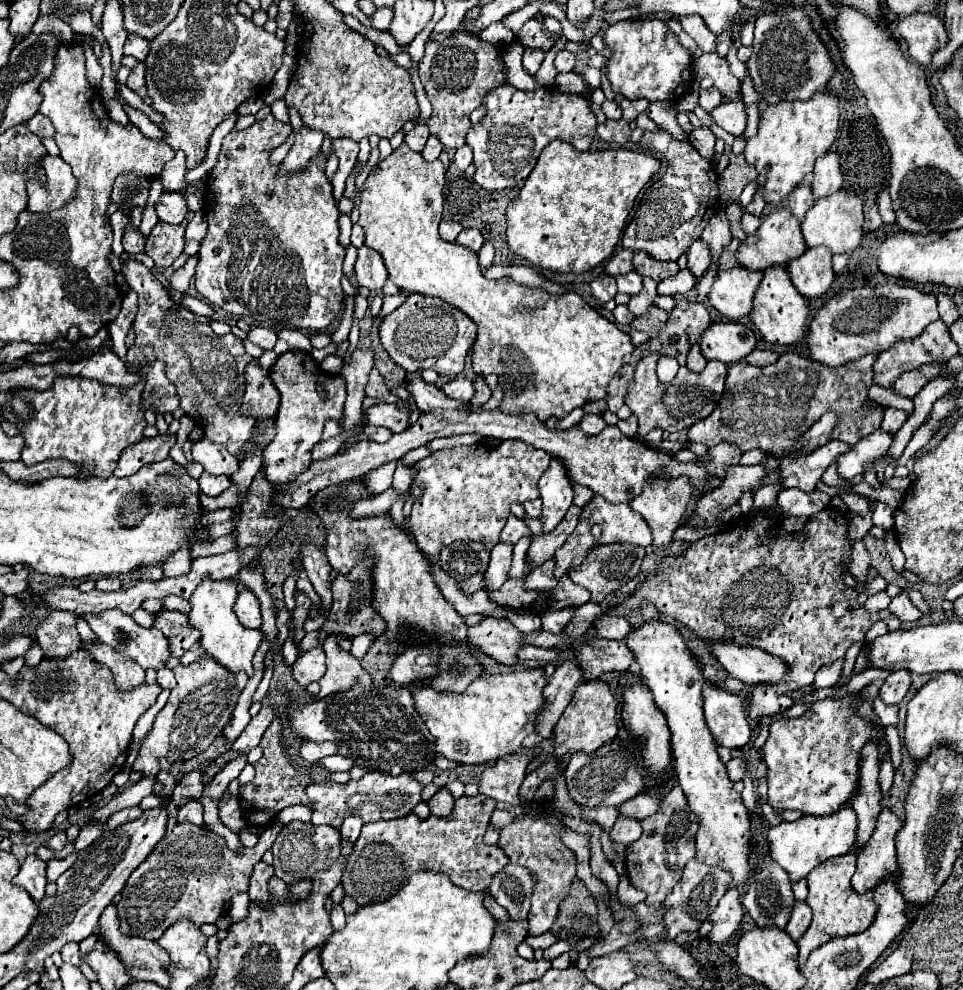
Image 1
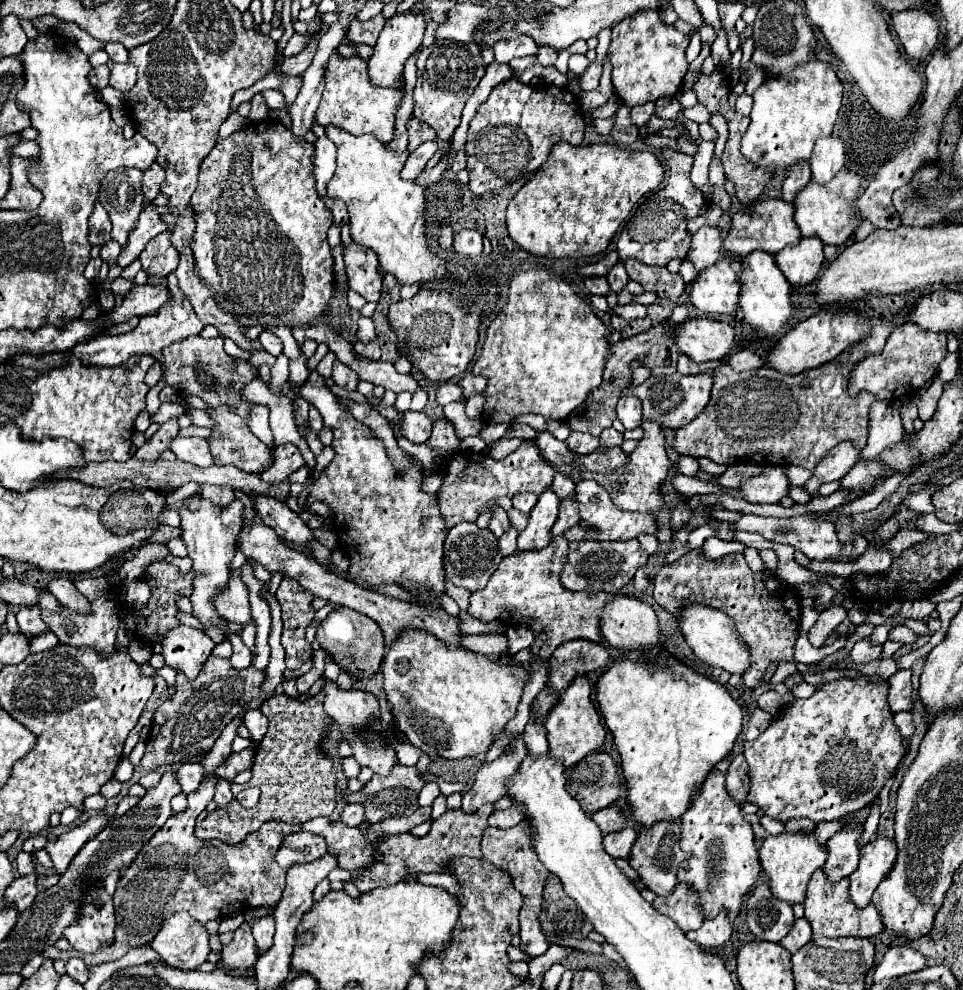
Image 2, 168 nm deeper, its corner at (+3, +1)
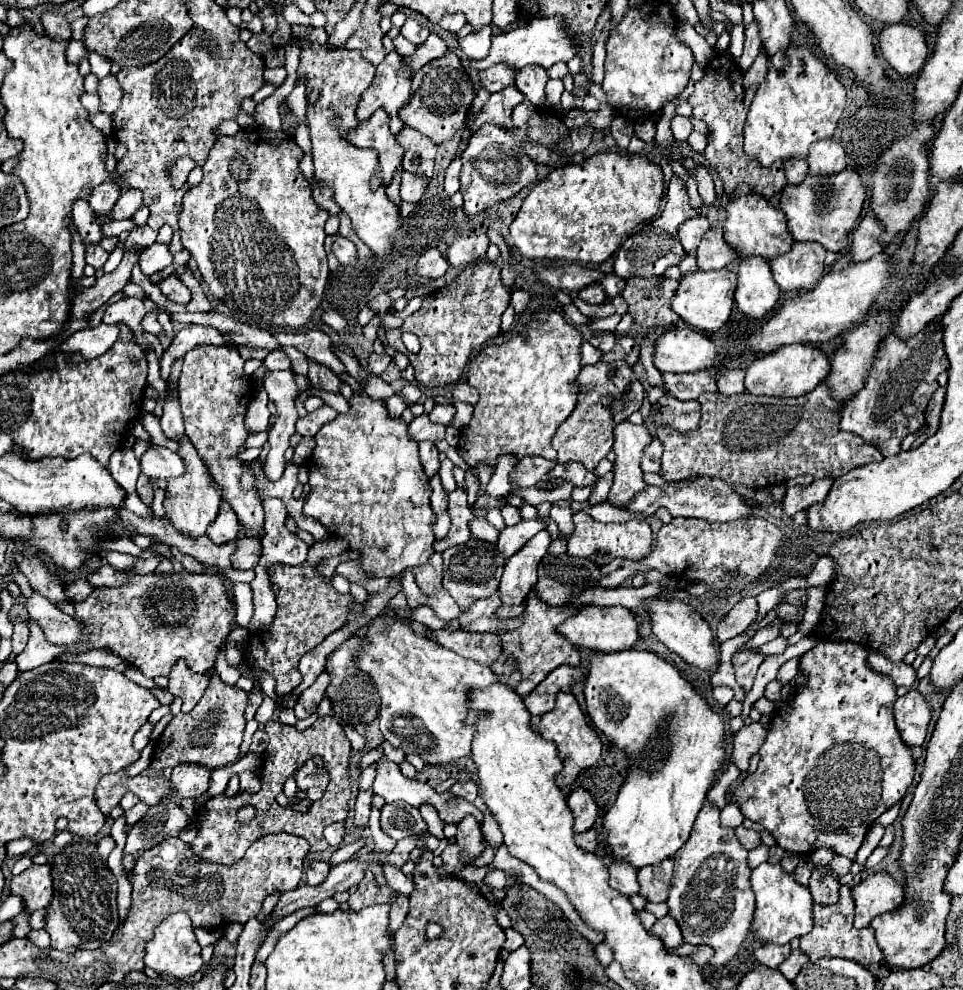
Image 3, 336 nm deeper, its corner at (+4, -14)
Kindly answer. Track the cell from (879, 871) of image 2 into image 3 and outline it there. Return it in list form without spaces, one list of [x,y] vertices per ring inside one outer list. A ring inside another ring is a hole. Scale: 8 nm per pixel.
[[[886,871],[868,875],[852,889],[856,903],[856,919],[854,927],[862,929],[870,925],[870,919],[888,911],[894,911],[904,901],[902,885]]]

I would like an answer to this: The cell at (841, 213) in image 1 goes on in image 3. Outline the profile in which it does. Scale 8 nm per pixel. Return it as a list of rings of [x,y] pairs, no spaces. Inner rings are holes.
[[[846,169],[830,177],[806,177],[800,185],[786,185],[780,197],[780,207],[788,217],[788,229],[796,241],[816,241],[826,251],[846,251],[850,247],[850,231],[856,227],[862,205],[864,187],[856,171]]]

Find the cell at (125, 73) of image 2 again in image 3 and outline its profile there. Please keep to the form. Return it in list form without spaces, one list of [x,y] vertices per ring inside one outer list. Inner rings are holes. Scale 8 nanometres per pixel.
[[[108,75],[100,79],[98,95],[100,95],[100,109],[104,113],[114,113],[118,109],[118,103],[122,101],[122,87],[118,87],[118,79],[114,75]]]

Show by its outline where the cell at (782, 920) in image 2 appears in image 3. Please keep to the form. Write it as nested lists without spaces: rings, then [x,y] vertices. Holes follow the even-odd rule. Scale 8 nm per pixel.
[[[760,943],[754,949],[754,957],[758,959],[758,963],[778,969],[778,965],[786,959],[786,955],[790,955],[790,945],[774,945],[774,943]]]

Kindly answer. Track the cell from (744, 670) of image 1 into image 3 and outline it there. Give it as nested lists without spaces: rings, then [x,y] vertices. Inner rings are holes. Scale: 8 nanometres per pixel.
[[[652,601],[648,605],[650,619],[652,619],[652,631],[654,635],[674,653],[678,653],[686,663],[704,669],[704,671],[718,671],[720,667],[720,651],[714,643],[714,633],[706,619],[700,617],[700,613],[686,603],[666,603],[666,601]]]

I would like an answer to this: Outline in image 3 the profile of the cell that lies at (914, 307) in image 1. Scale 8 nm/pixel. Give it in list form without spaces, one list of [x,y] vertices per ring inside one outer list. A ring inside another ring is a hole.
[[[794,343],[780,347],[774,353],[768,353],[760,359],[756,359],[746,369],[746,391],[754,395],[782,395],[782,397],[798,397],[810,393],[820,381],[826,379],[830,371],[830,357],[808,343]]]

